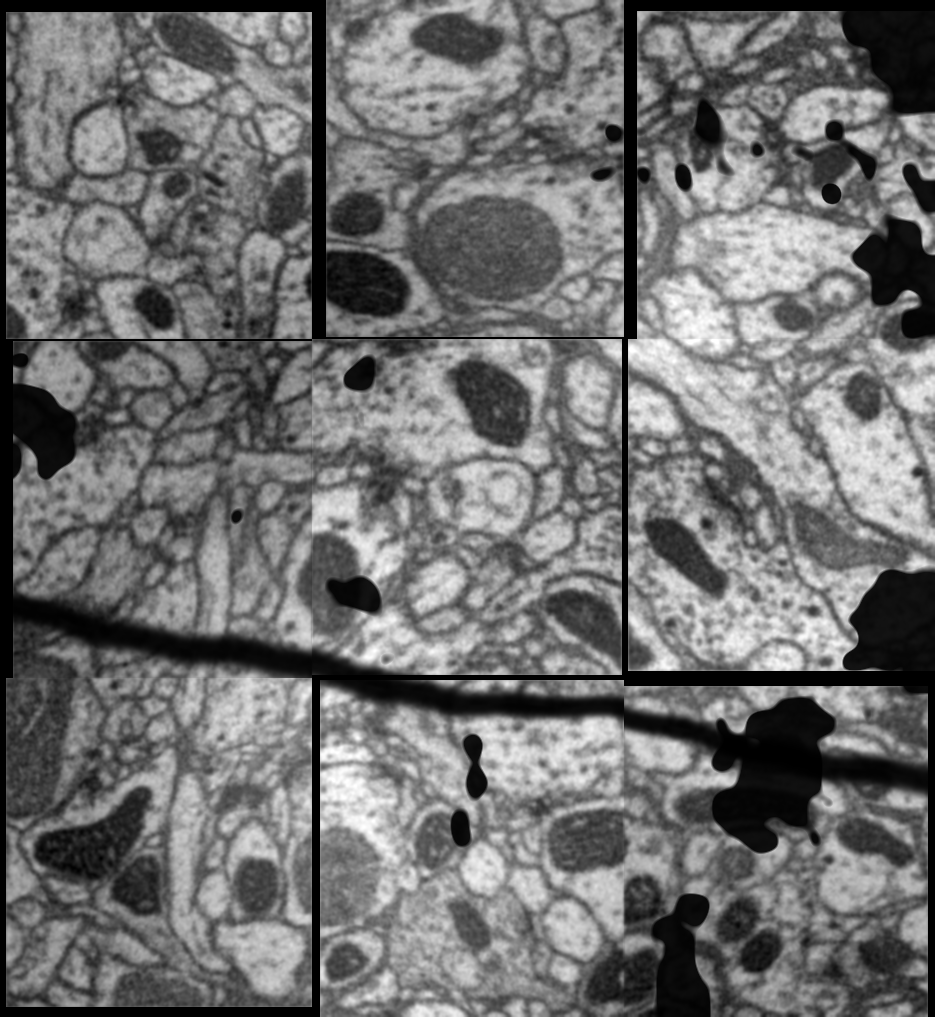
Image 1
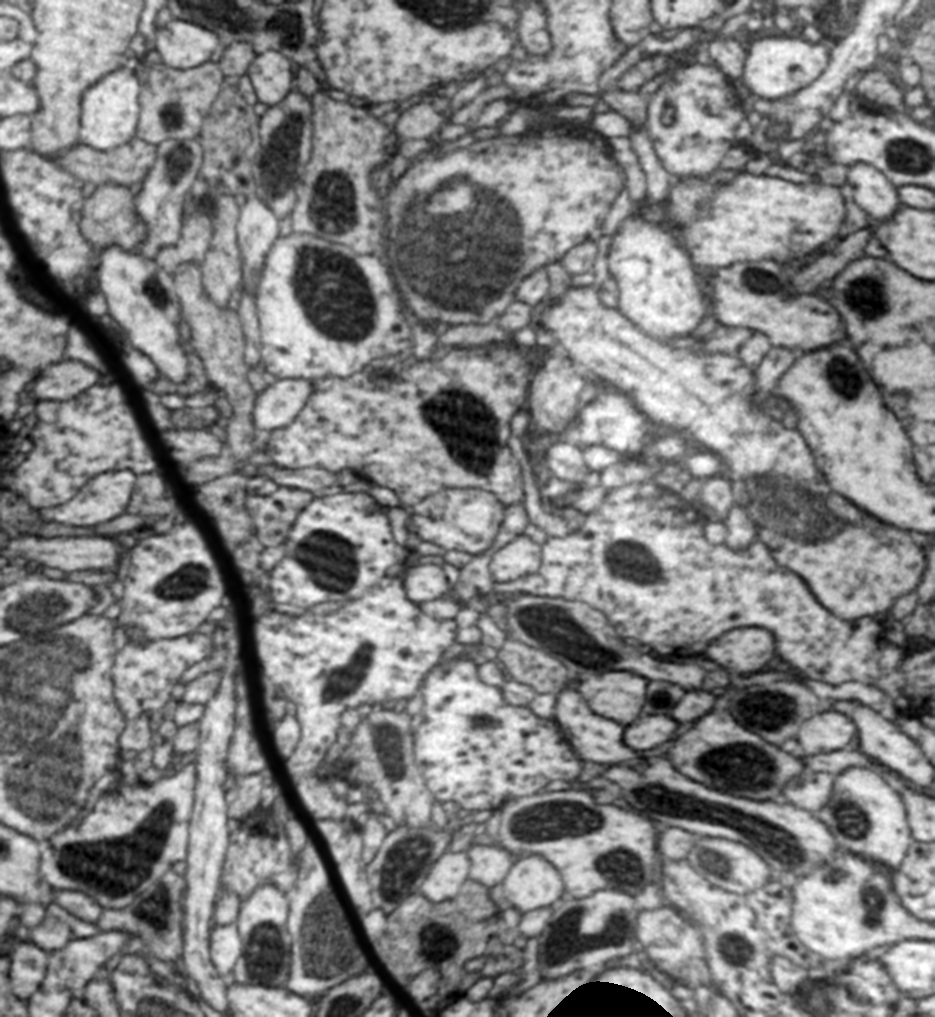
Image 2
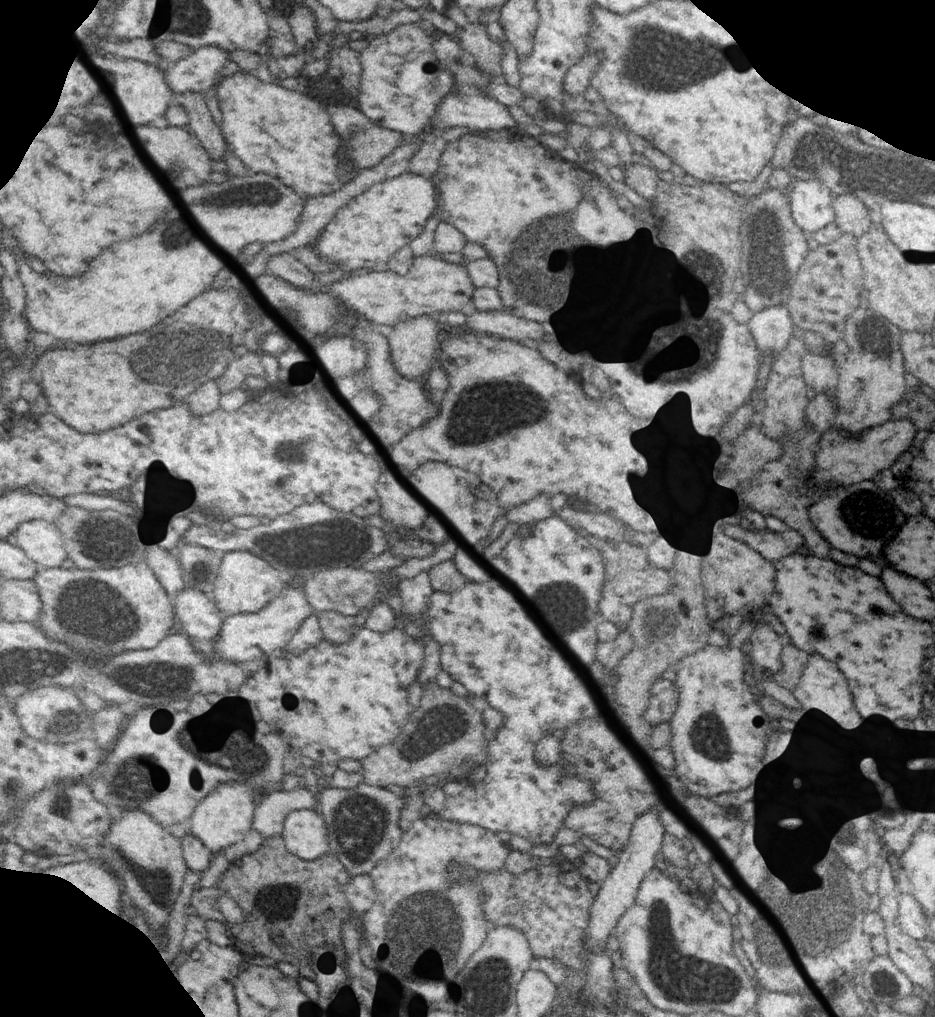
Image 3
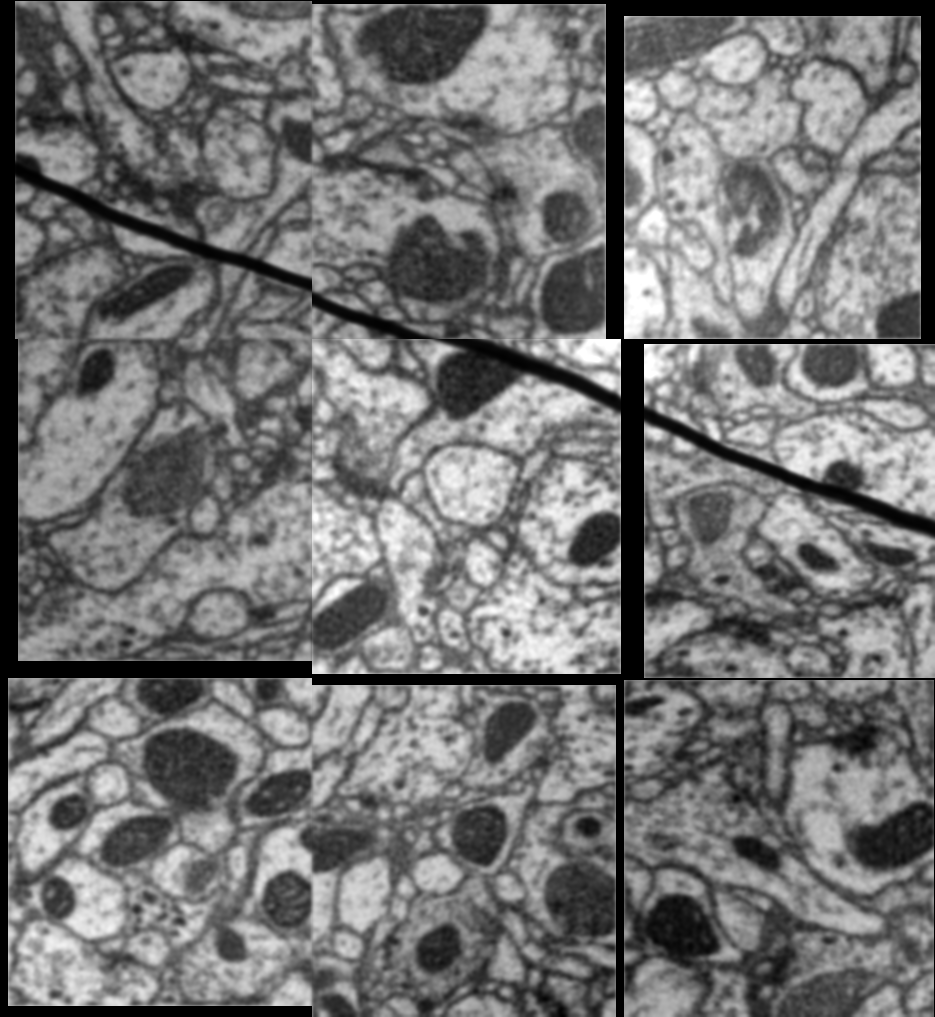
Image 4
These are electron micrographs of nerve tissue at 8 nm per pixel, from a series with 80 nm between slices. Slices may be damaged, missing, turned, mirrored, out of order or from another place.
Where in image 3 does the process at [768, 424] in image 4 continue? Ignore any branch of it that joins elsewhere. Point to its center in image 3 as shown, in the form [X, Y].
[773, 546]

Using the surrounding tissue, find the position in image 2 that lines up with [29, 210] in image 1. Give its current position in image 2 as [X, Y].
[41, 188]

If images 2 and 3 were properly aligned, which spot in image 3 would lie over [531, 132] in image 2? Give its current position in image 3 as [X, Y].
[551, 149]

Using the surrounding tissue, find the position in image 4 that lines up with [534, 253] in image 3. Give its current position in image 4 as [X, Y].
[406, 260]

